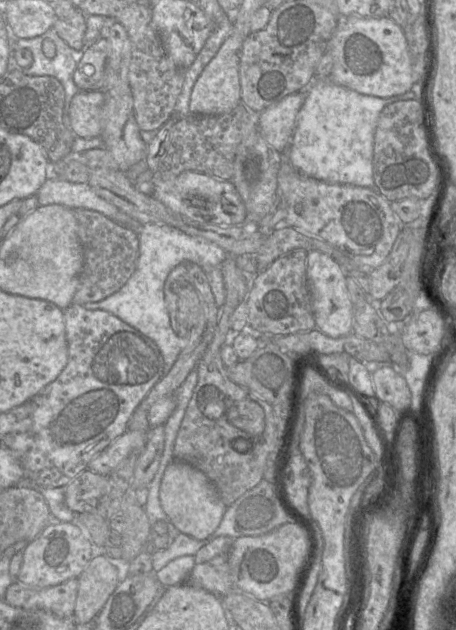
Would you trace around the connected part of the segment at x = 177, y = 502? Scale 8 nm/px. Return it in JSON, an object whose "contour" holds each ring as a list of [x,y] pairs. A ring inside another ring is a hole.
{"contour":[[[176,459],[164,471],[159,499],[171,523],[181,533],[197,540],[208,538],[218,528],[227,508],[213,483],[202,471]]]}

